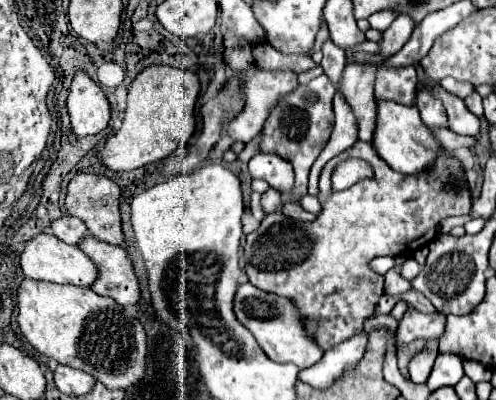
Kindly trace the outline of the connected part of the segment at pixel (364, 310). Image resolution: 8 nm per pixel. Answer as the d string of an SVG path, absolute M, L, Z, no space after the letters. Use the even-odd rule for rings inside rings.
M355 142L349 150L341 152L339 156L331 158L325 168L321 170L319 178L319 202L323 206L321 214L315 222L299 222L291 220L281 212L267 214L261 222L261 226L247 234L245 246L243 246L243 262L245 272L249 276L249 282L263 290L271 292L283 298L289 298L303 322L303 328L307 330L307 336L323 350L337 346L339 342L345 342L347 338L353 338L355 334L363 332L363 324L367 318L373 316L375 304L379 296L383 294L383 276L369 270L369 262L375 256L399 256L401 252L415 252L423 248L423 244L435 240L439 232L439 222L447 216L457 214L469 214L471 210L471 190L467 184L465 168L461 160L451 156L445 150L439 150L435 164L419 174L401 174L395 172L383 162L373 146L369 142ZM347 158L363 158L373 166L375 176L369 180L361 180L353 184L351 188L343 192L331 190L331 172L335 164Z

